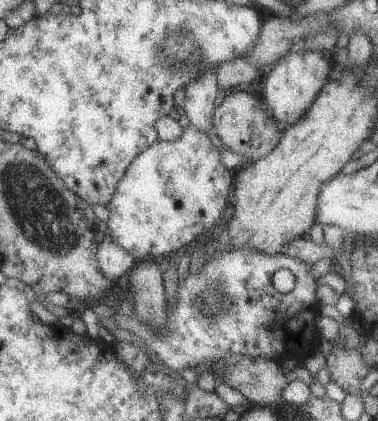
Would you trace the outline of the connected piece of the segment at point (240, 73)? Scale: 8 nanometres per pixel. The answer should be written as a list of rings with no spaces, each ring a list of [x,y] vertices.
[[[233,57],[228,61],[220,62],[215,69],[216,83],[220,90],[247,84],[257,78],[259,72],[259,69],[256,69],[245,57]]]

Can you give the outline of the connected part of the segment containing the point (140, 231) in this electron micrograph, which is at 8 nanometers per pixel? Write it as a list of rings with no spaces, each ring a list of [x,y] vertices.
[[[191,123],[182,128],[179,138],[173,141],[157,140],[142,150],[130,162],[105,206],[108,210],[108,220],[105,222],[107,234],[135,261],[145,258],[159,260],[181,248],[188,249],[195,241],[209,236],[222,218],[223,210],[229,205],[232,188],[233,170],[219,162],[219,155],[207,135]]]

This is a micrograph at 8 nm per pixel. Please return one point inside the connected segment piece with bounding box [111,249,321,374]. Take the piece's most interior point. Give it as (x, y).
(230, 307)

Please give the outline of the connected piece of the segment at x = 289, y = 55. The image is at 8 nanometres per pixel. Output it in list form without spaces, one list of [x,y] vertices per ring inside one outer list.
[[[297,46],[283,53],[276,63],[267,69],[263,86],[263,102],[268,106],[273,118],[282,128],[293,124],[309,108],[321,86],[328,77],[329,62],[321,51],[301,49]]]

